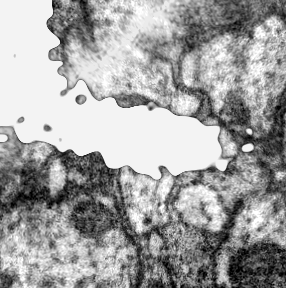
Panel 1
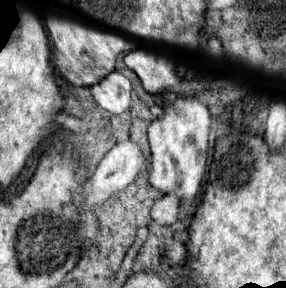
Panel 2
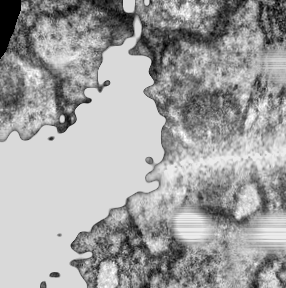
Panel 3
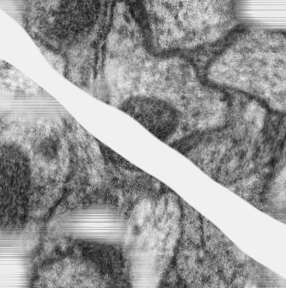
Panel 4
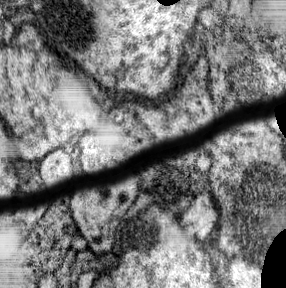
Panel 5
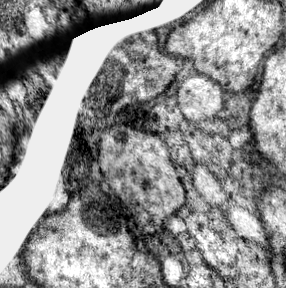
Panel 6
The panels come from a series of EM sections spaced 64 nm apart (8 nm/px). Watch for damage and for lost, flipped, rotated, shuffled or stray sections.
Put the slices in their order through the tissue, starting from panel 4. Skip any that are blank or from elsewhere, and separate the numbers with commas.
4, 3, 5, 6, 2, 1

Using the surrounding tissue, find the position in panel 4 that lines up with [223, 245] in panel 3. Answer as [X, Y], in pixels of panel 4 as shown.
[75, 279]

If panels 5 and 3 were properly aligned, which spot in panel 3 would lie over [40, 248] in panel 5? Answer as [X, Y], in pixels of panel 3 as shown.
[96, 241]

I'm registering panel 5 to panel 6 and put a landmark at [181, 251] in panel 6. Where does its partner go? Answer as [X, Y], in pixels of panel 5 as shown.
[76, 267]

